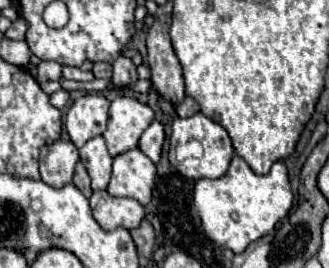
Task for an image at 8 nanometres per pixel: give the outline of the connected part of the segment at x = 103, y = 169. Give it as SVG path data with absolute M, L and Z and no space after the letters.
M101 135L89 139L81 149L79 149L81 163L87 167L87 173L91 177L91 187L93 191L107 189L109 177L111 177L111 155L105 147L105 139Z

